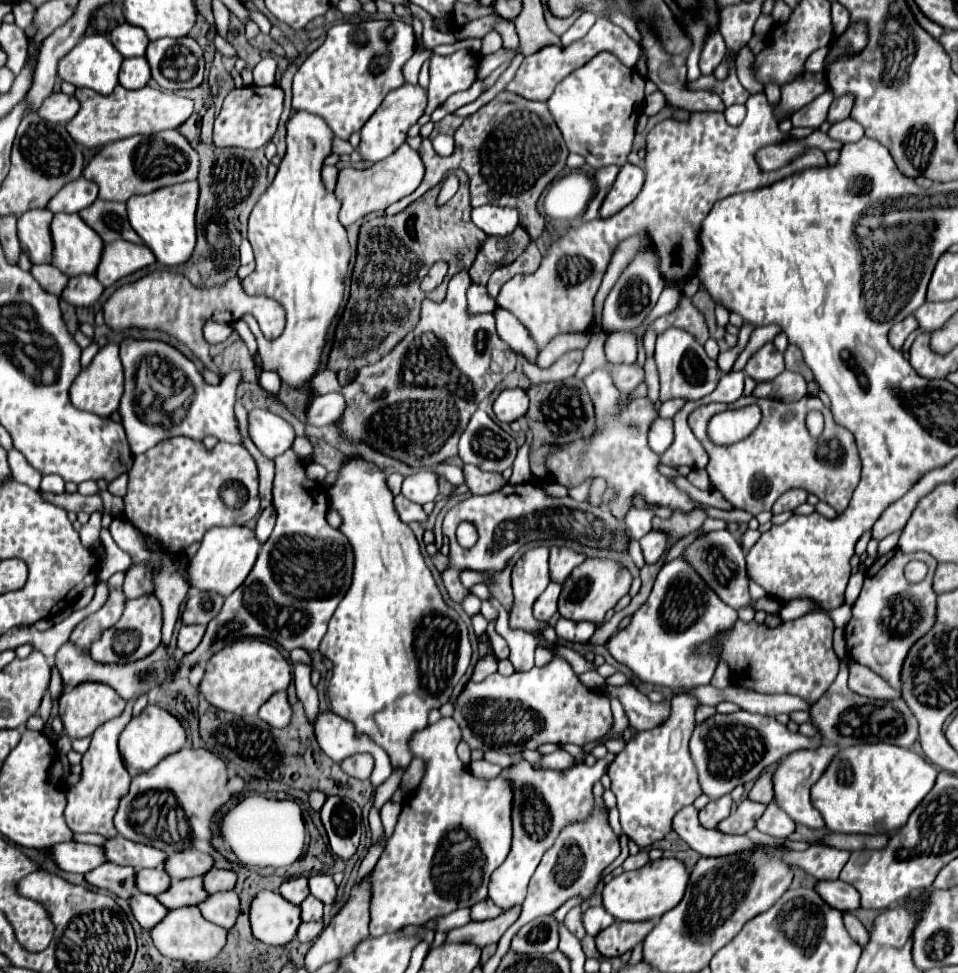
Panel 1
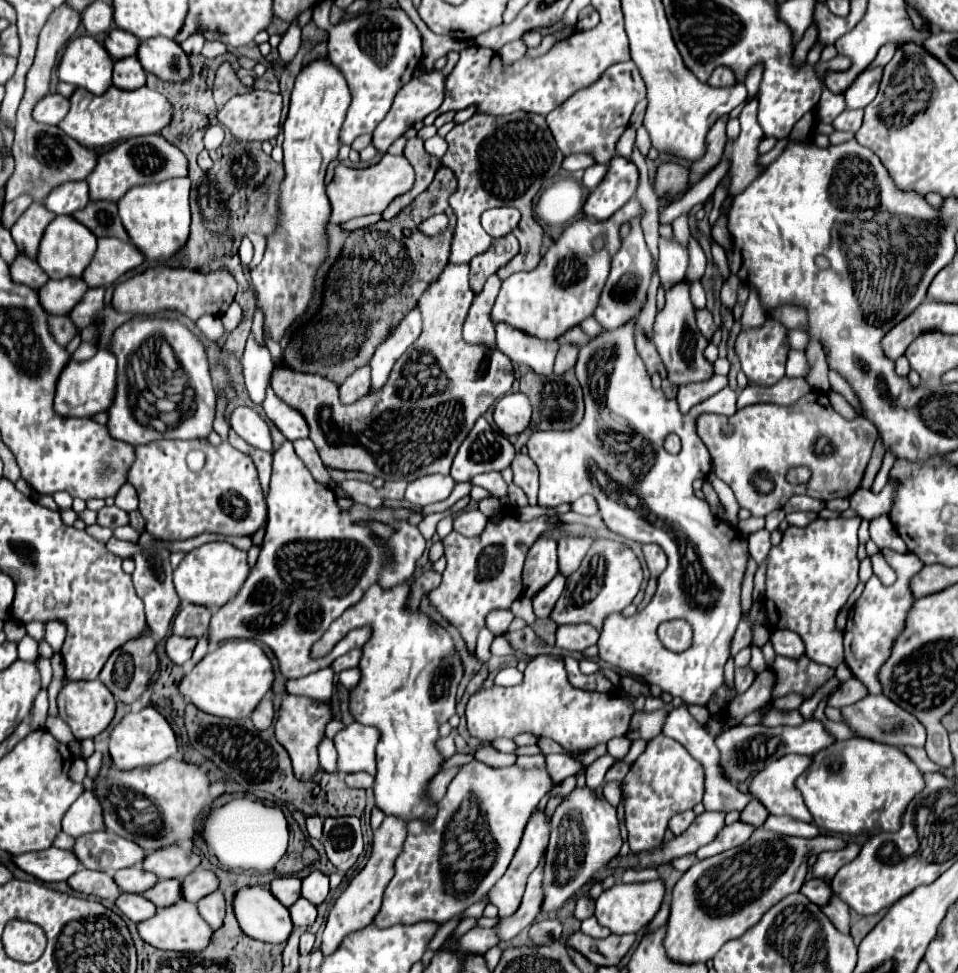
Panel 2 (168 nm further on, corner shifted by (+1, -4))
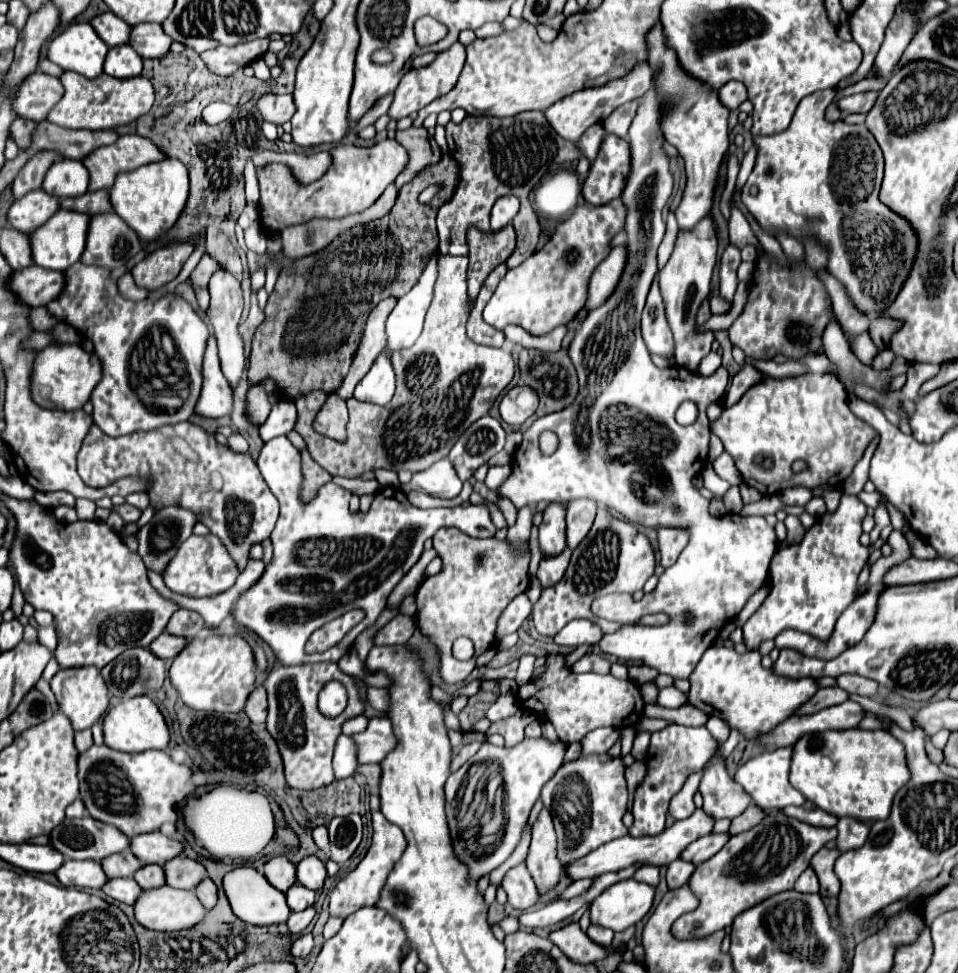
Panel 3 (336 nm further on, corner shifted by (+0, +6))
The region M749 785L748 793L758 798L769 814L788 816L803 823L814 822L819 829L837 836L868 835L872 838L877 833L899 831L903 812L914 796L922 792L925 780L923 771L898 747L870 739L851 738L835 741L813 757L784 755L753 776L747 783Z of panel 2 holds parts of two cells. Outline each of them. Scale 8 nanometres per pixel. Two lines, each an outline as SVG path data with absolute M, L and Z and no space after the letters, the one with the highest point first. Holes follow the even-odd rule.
M870 739L835 741L813 756L808 770L797 780L813 822L837 836L873 835L899 831L903 812L925 787L923 771L898 747Z
M784 755L784 757L770 763L770 766L764 767L762 771L753 776L747 783L747 786L750 785L750 789L747 788L747 791L752 797L759 799L759 802L762 803L769 814L788 816L803 823L813 822L812 815L804 804L804 798L797 786L797 780L808 770L812 760L813 757L808 755Z

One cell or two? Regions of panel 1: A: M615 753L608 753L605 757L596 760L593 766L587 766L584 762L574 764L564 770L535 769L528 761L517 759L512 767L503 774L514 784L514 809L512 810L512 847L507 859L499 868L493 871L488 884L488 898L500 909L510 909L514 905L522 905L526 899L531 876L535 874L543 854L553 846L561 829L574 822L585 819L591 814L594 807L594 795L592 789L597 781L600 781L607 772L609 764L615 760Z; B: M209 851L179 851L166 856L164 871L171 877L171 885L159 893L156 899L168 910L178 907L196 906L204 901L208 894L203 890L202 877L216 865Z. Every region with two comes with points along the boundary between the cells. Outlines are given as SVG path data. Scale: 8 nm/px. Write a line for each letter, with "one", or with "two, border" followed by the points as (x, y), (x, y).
A: one
B: two, border (201, 878), (191, 876), (172, 880)

